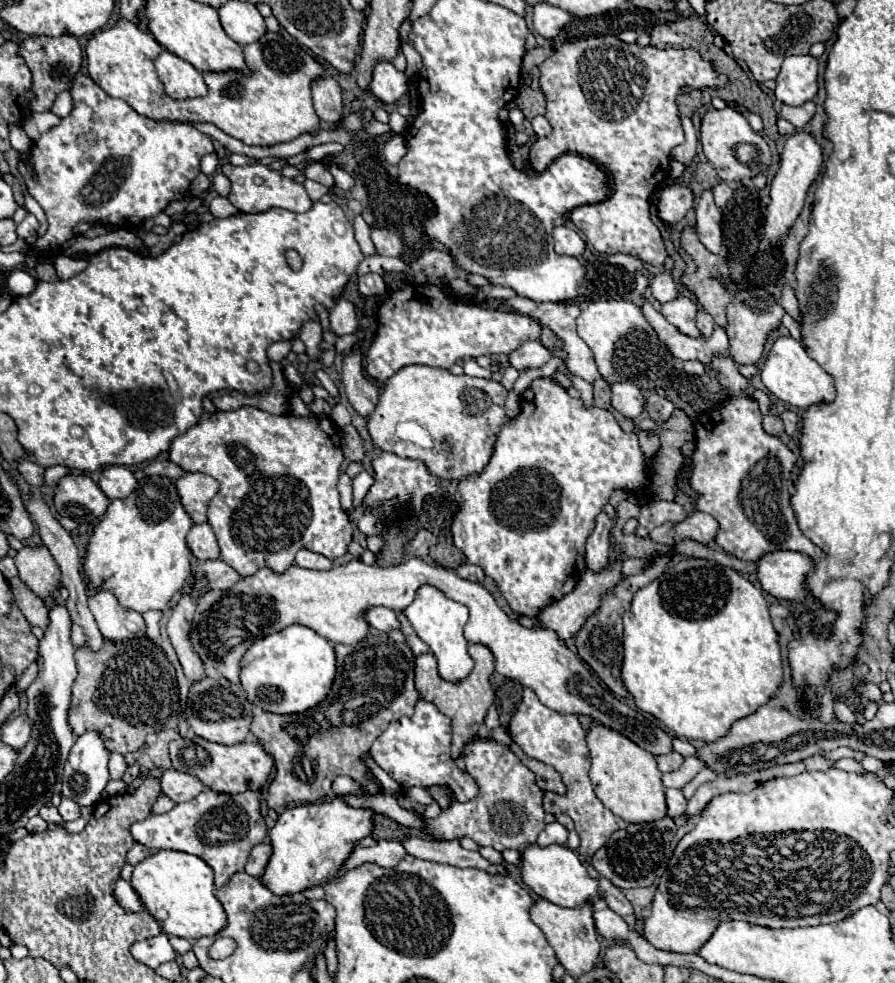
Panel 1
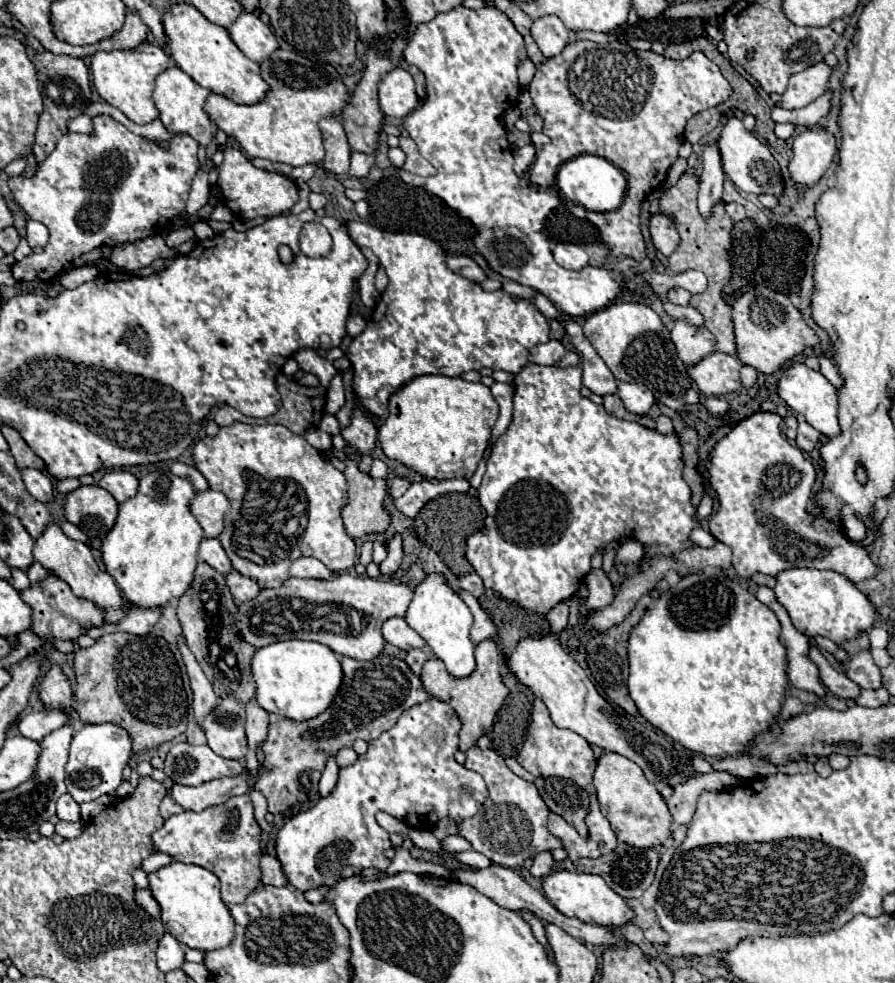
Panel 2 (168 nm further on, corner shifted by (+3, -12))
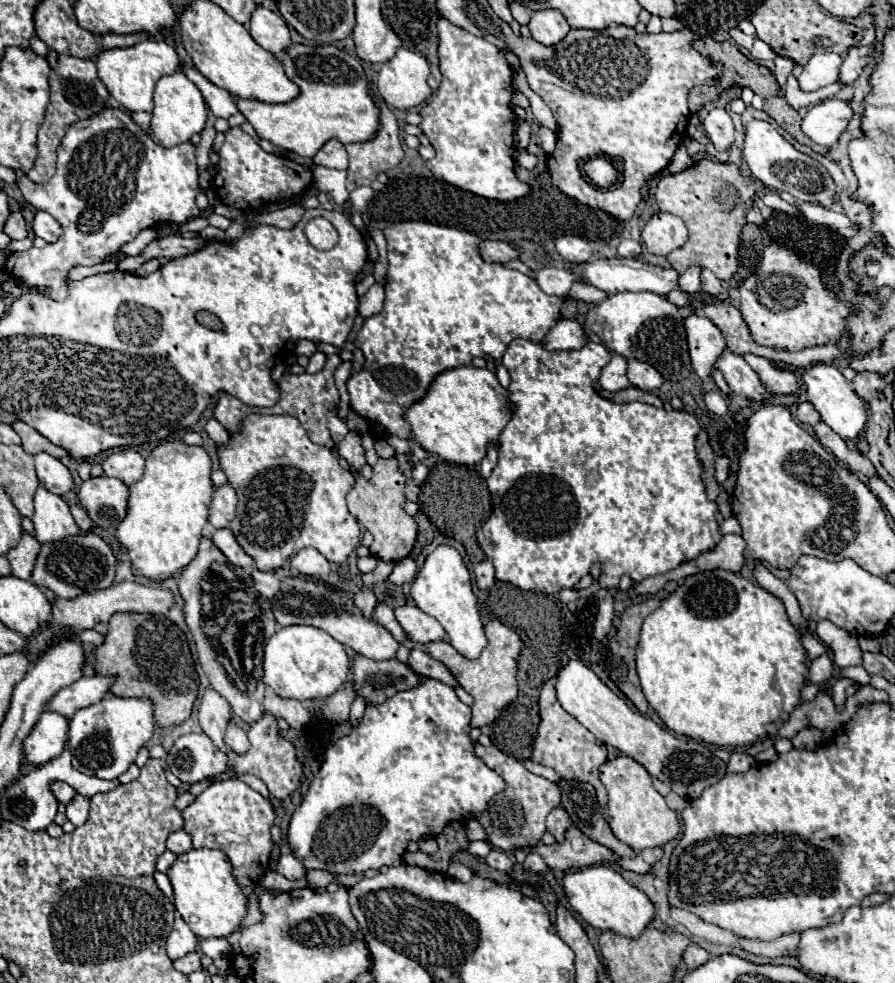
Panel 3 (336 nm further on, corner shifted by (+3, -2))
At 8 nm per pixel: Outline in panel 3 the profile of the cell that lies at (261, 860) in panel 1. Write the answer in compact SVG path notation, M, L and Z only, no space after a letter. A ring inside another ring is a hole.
M282 854L278 860L278 872L288 880L300 880L306 876L302 862L294 854Z

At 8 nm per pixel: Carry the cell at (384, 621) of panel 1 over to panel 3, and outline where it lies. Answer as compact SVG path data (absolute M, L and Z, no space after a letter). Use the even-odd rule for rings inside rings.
M404 604L394 610L396 620L406 630L412 642L428 644L436 640L446 640L446 630L440 626L440 622L428 614L424 614L418 606Z

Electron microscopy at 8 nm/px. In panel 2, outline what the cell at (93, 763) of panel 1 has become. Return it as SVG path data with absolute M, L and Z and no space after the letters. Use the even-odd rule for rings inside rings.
M84 724L70 744L70 758L66 764L66 788L78 802L92 802L104 794L112 794L122 782L122 768L132 758L132 742L126 730L114 724Z

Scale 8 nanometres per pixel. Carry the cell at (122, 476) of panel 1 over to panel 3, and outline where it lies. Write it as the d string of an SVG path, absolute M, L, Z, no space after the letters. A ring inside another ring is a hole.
M120 448L102 462L102 468L106 476L114 476L130 486L142 478L144 464L146 460L140 452L136 452L134 448Z

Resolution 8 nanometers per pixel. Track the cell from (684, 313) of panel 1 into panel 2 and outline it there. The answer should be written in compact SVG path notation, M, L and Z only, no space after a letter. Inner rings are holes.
M682 320L674 322L674 328L670 330L670 336L672 336L672 342L678 350L680 360L686 366L696 364L698 360L702 360L704 356L708 356L716 350L714 348L714 344L716 344L714 336L706 328L696 328L696 326L690 326Z

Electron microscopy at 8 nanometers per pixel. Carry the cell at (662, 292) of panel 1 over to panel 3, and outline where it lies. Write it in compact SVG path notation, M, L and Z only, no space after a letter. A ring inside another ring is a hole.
M690 266L684 274L680 274L680 288L688 294L698 294L702 290L700 274L702 274L702 266Z

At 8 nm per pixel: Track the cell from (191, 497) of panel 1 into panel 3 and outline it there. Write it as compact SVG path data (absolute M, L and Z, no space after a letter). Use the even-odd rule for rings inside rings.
M220 486L214 488L214 496L210 502L210 524L214 528L228 528L232 518L236 516L236 506L238 498L232 486Z

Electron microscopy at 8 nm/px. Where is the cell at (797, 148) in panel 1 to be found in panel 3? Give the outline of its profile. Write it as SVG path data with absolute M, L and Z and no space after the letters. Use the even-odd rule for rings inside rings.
M828 98L808 108L802 120L802 132L816 144L832 146L852 120L852 108L846 100Z

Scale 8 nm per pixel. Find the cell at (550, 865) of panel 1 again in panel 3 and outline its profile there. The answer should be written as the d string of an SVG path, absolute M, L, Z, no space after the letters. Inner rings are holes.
M604 864L566 874L564 890L570 906L598 930L612 930L626 938L638 938L642 930L654 920L654 904L650 898L636 886L628 884L616 870Z

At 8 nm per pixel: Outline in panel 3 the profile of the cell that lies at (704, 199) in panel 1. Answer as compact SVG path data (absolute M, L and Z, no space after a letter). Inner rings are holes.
M712 108L706 114L702 126L718 150L728 150L734 142L734 124L724 108Z

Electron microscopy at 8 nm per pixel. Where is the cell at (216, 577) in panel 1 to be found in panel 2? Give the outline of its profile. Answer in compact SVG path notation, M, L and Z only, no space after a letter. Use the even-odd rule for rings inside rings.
M230 572L226 574L226 584L232 592L232 598L236 602L246 602L246 600L252 600L254 596L258 596L260 588L256 586L256 582L252 582L250 578L242 576L240 572Z

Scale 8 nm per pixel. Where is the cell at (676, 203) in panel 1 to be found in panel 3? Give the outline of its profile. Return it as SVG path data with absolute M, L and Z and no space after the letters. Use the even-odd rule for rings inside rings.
M658 212L642 228L642 244L654 256L668 256L688 240L684 222L672 214Z

